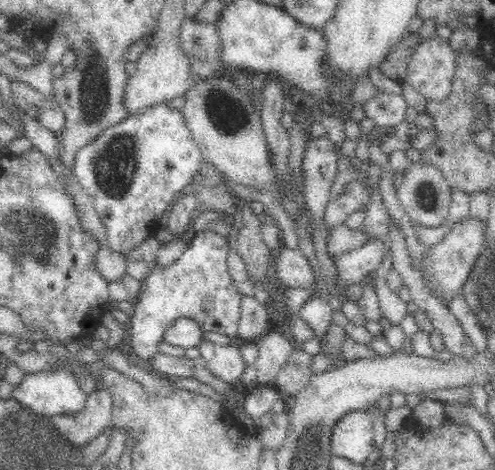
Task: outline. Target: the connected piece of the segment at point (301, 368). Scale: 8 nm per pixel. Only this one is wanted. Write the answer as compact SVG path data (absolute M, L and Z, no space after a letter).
M294 350L282 365L272 386L286 399L289 400L292 396L298 394L308 384L312 376L311 358L312 356L304 350Z

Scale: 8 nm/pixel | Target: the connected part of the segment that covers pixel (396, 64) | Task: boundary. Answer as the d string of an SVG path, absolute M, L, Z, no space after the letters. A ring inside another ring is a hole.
M407 33L400 42L396 44L396 48L386 58L386 61L379 67L379 71L386 77L404 81L406 70L417 44L422 40L418 33Z

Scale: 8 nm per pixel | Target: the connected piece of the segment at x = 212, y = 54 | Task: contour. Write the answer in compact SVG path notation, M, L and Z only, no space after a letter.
M194 16L182 21L179 43L198 78L208 79L223 67L219 42L216 22L198 23Z

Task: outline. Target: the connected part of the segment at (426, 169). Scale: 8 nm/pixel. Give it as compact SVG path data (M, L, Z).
M411 163L396 189L399 204L415 225L434 228L446 222L452 189L442 171L432 163Z

